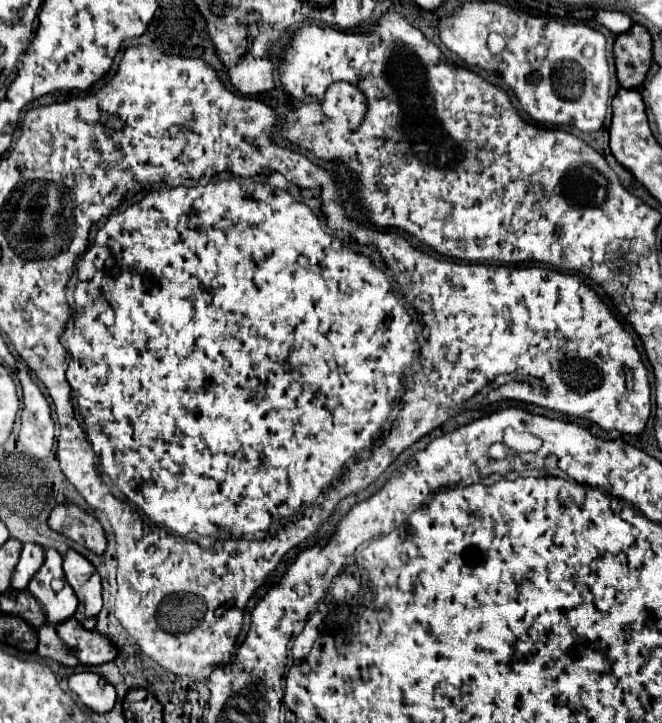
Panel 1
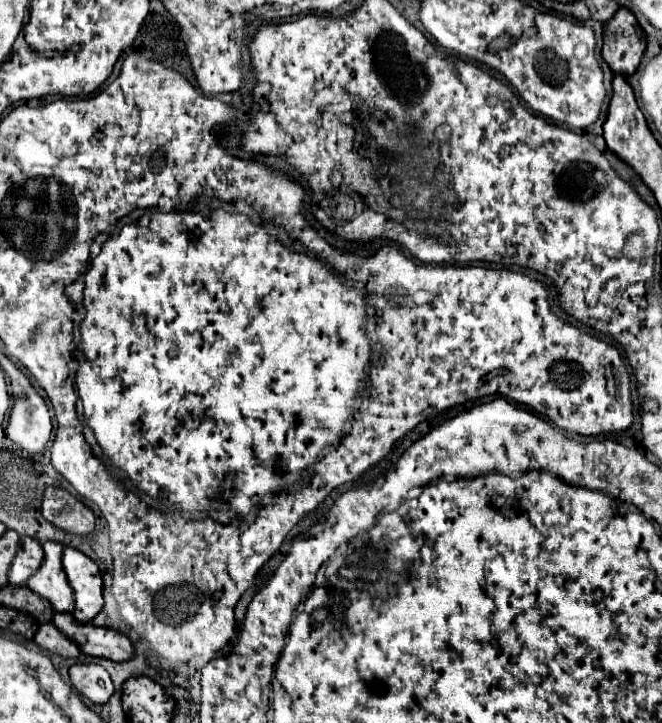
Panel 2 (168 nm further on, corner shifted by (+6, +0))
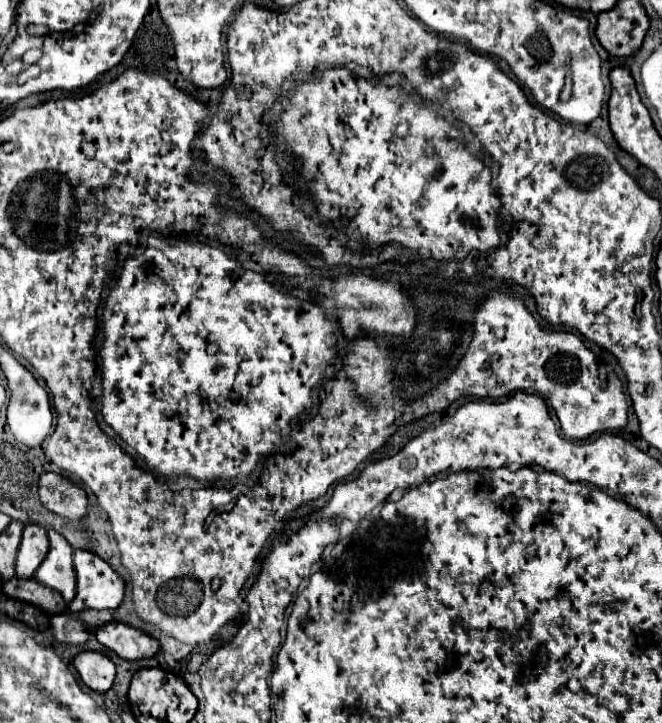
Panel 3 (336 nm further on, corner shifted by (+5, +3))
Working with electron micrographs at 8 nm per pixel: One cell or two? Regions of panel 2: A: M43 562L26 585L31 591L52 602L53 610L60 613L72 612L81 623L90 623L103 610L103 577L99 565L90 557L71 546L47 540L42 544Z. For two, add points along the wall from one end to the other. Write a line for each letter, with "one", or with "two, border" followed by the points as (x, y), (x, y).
A: two, border (65, 546), (61, 561), (66, 578), (72, 589), (72, 611)

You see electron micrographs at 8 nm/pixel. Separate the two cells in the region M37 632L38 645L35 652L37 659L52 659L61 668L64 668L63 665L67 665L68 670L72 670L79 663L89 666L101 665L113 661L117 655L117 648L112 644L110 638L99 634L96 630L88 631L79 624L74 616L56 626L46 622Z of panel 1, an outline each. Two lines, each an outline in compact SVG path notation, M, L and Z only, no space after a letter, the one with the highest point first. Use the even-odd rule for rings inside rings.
M75 617L55 626L59 639L65 648L79 660L81 665L101 665L115 659L117 648L112 640L96 630L88 631Z
M46 622L37 632L38 645L35 652L37 659L52 659L61 668L64 668L63 665L67 665L68 670L72 670L76 665L79 665L79 660L60 641L54 625Z

